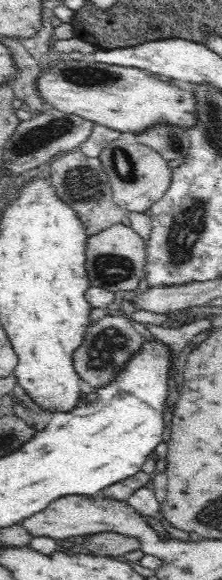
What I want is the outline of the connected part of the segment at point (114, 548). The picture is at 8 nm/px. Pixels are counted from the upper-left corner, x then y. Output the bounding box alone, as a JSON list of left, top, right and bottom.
[84,528,141,556]

